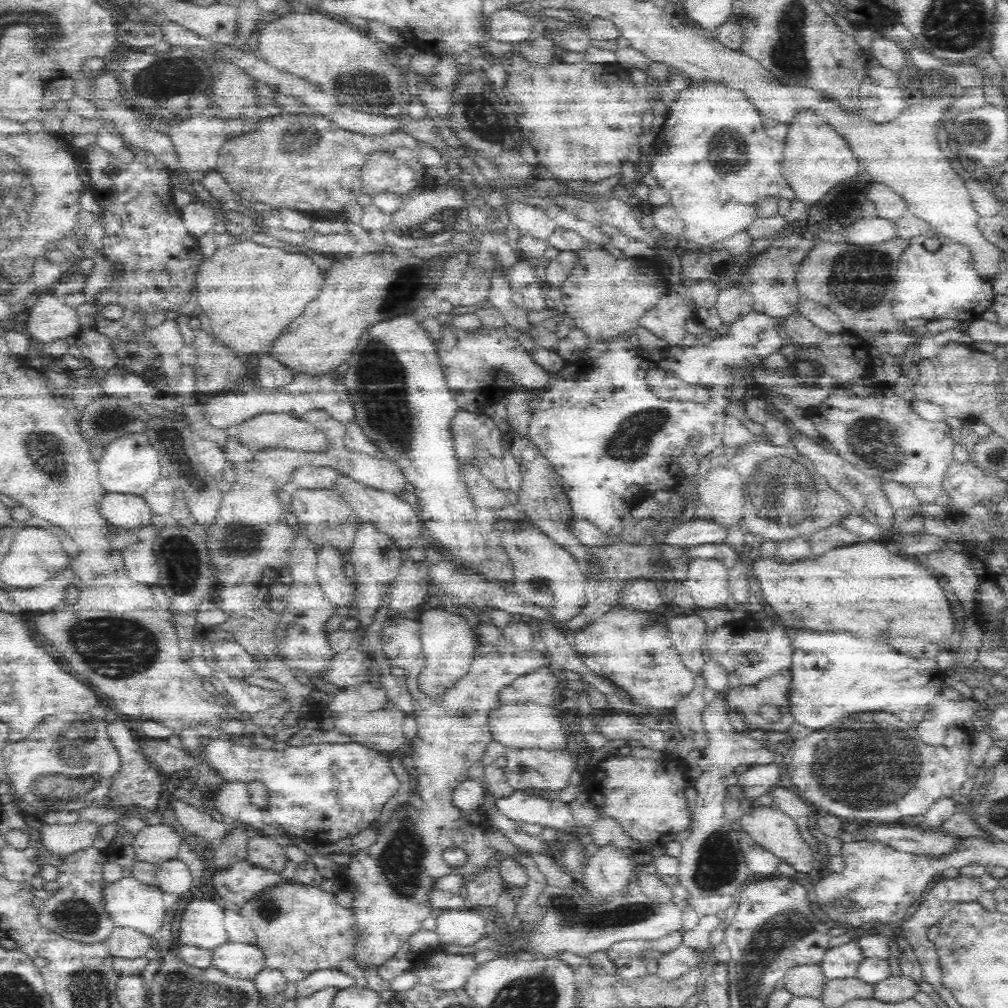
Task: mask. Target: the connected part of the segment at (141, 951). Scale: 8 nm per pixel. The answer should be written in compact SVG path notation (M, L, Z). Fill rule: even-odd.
M114 927L105 944L113 957L140 958L156 946L156 938L133 928Z

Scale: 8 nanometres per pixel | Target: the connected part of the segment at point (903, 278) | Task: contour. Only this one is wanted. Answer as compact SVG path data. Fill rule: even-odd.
M934 232L910 240L902 252L897 265L894 296L893 316L900 324L910 318L922 318L926 323L950 318L972 324L981 320L981 315L989 309L995 297L991 278L982 276L975 269L968 248ZM928 238L936 238L942 243L937 252L926 250L924 241Z

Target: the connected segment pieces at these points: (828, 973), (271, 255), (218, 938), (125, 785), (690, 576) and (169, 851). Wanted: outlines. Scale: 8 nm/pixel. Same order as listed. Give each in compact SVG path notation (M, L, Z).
M855 941L829 948L818 963L826 981L854 977L858 963L863 959Z
M254 239L216 249L210 258L197 266L195 272L197 308L208 318L216 336L228 346L227 350L235 356L264 352L272 348L280 334L304 312L306 304L316 300L320 294L323 271L310 260L303 253L290 254L273 245L258 244Z
M186 898L180 906L178 938L182 944L214 950L228 941L225 931L225 908L212 899Z
M114 718L108 724L108 729L110 730L109 736L112 743L119 749L122 768L120 768L119 774L116 775L115 786L105 806L138 804L139 806L146 806L155 812L157 801L161 798L161 784L160 780L158 780L158 774L146 764L146 758L142 758L142 748L138 748L137 736L130 734L130 730L128 730L128 726L126 726L126 722L122 718Z
M690 559L686 570L688 592L700 609L723 608L729 593L729 571L718 559Z
M158 823L145 826L133 840L135 860L160 864L176 859L176 853L182 844L182 834L170 825Z

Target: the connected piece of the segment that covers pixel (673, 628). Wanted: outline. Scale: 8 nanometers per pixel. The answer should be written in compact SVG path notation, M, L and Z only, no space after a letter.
M698 614L679 615L664 624L670 627L672 641L683 657L683 662L694 672L702 672L704 658L702 644L708 634L708 622Z

